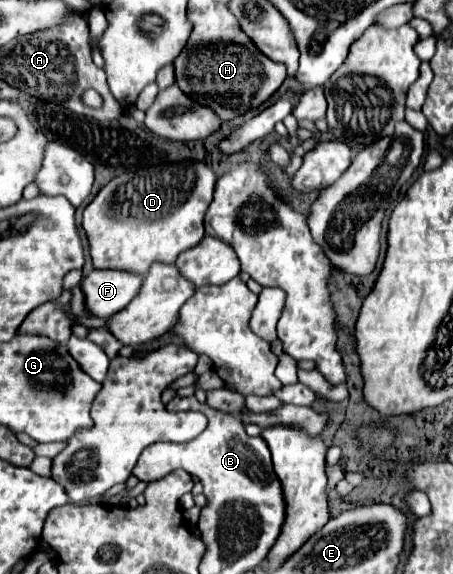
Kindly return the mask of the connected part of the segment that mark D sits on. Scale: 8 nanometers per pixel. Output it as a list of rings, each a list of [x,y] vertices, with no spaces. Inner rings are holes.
[[[170,163],[138,173],[128,173],[112,179],[94,201],[82,213],[82,229],[88,239],[88,249],[94,269],[124,269],[136,271],[136,275],[146,275],[154,261],[174,263],[176,257],[198,245],[204,237],[204,213],[212,203],[216,177],[212,169],[204,163]]]

